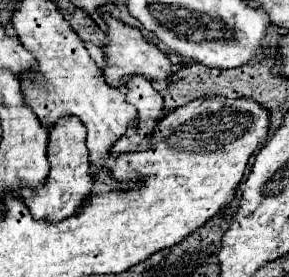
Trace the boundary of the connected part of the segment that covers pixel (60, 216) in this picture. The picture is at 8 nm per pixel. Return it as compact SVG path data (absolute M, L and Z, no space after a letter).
M61 118L55 126L55 130L49 132L49 148L47 148L51 172L47 176L47 182L43 190L39 192L23 192L23 202L27 204L29 212L35 220L47 220L47 222L59 222L75 214L85 200L89 198L95 180L89 176L89 156L85 146L85 126L79 122L79 118Z

